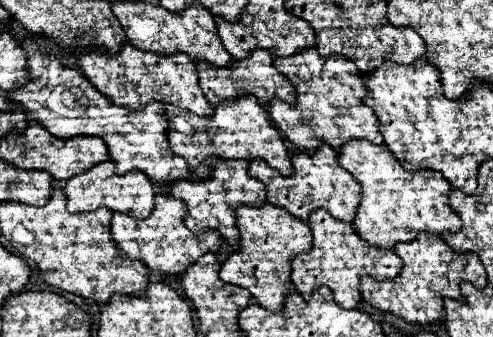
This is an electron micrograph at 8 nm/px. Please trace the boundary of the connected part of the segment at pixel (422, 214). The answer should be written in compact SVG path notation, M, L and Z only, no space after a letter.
M351 140L343 144L337 162L361 184L361 200L353 226L369 244L393 248L397 242L415 240L423 230L441 234L445 230L457 232L461 228L459 216L449 208L451 184L447 184L439 172L427 168L423 172L407 172L385 144L371 144L369 140Z

